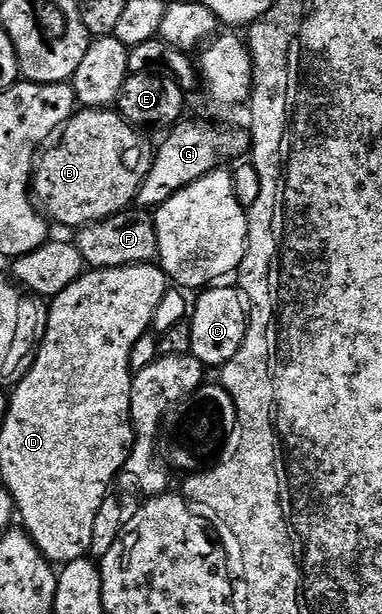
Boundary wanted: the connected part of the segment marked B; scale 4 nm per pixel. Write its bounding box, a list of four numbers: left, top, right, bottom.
[31,107,155,230]

